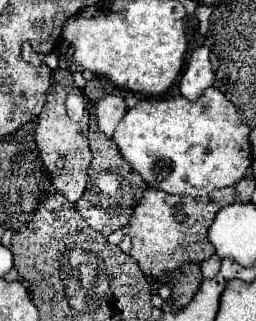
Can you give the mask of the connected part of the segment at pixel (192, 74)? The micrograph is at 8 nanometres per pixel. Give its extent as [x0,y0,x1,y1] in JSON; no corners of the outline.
[178,46,214,102]

